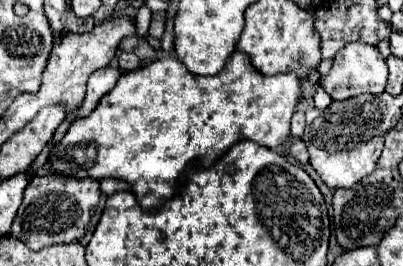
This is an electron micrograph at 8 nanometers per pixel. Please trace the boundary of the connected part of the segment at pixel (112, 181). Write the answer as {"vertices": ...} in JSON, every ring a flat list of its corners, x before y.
{"vertices":[[104,178,104,180,100,182,100,188,102,188,102,192,104,192,106,196,112,196,114,192,120,192,120,190,132,190,132,186,130,186,128,182,118,180,118,178]]}

